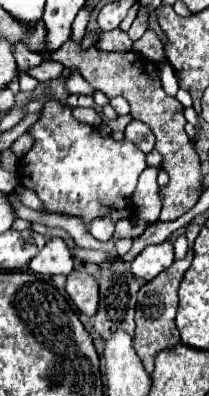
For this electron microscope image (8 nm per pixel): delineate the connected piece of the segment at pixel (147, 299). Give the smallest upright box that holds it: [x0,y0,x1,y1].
[134,251,192,375]

